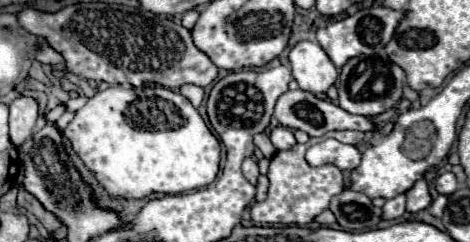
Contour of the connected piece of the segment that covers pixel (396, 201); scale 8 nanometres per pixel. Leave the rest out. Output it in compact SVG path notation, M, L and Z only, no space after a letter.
M399 194L399 196L395 196L383 204L381 218L383 220L395 220L395 218L401 218L403 212L405 212L405 196Z

